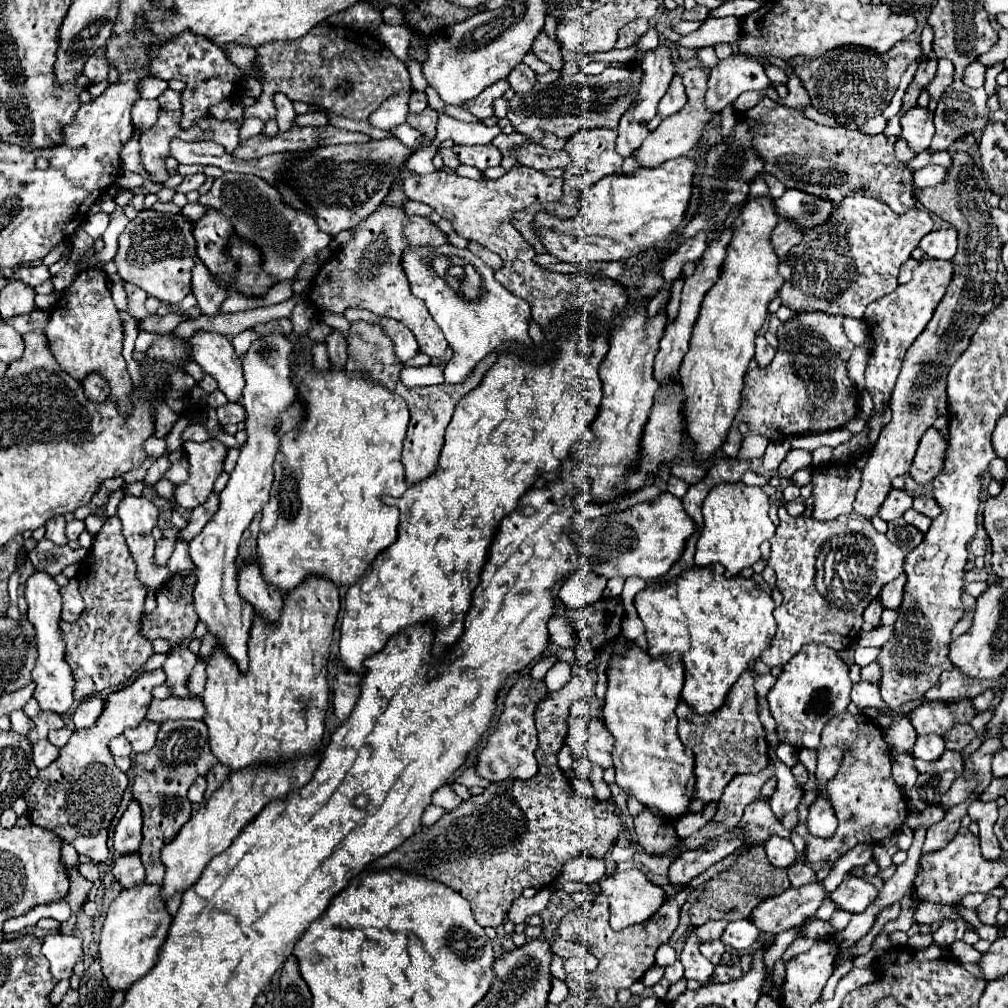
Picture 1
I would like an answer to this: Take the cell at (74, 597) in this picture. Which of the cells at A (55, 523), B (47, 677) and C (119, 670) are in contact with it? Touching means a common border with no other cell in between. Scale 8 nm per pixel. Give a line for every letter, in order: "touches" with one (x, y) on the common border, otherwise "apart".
A: apart
B: touches (61, 603)
C: touches (83, 604)

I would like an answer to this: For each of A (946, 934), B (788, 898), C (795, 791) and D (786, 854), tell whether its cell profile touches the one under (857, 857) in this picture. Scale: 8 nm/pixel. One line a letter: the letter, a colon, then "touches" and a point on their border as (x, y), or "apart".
A: apart
B: touches (824, 888)
C: apart
D: apart

